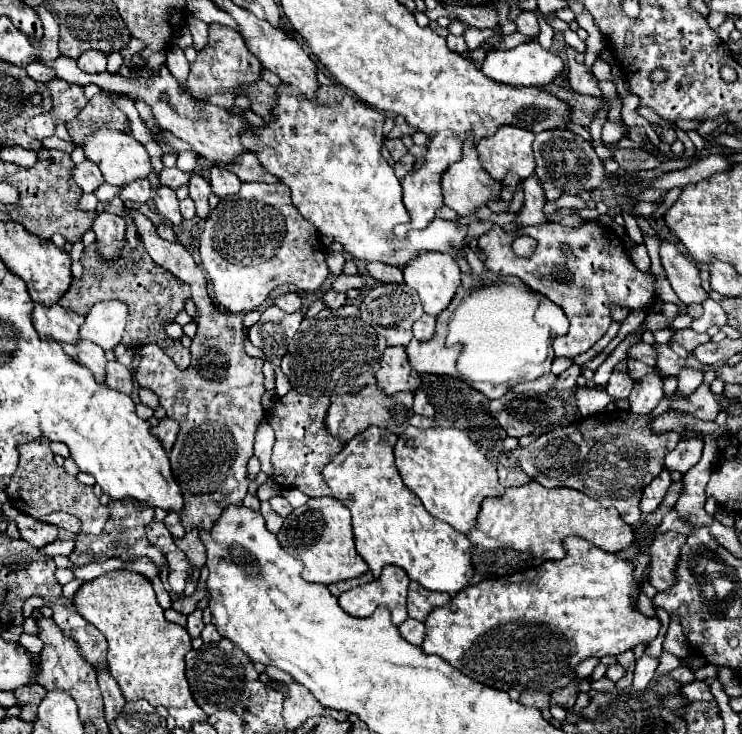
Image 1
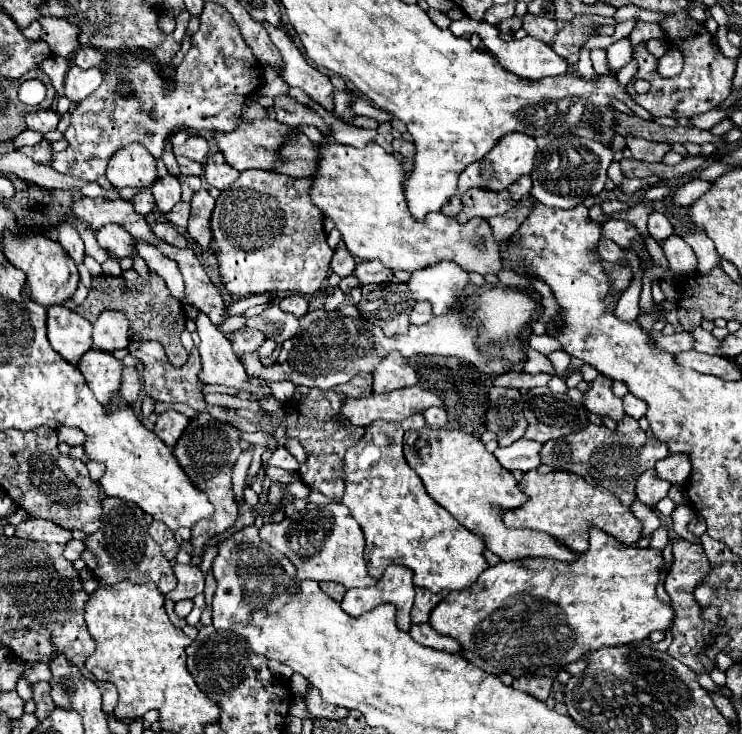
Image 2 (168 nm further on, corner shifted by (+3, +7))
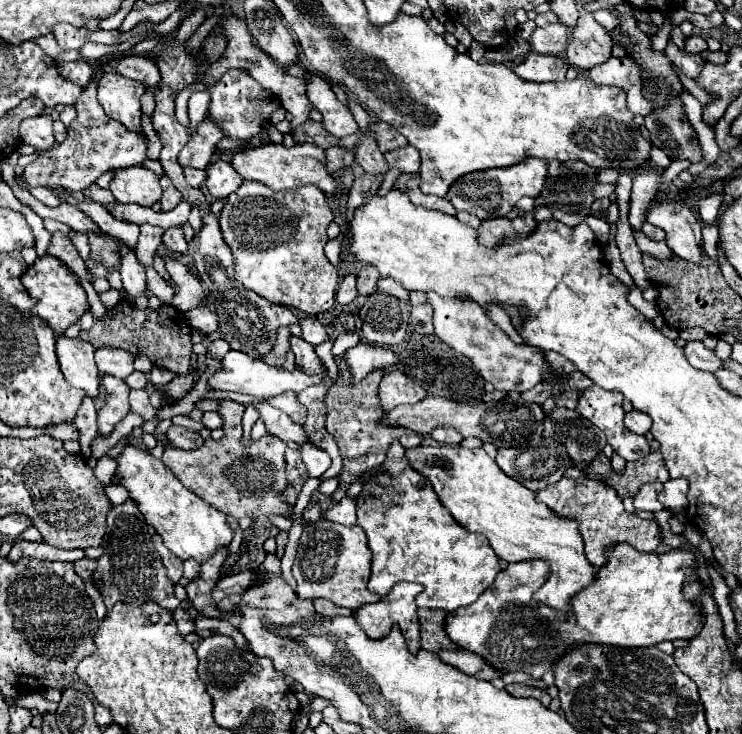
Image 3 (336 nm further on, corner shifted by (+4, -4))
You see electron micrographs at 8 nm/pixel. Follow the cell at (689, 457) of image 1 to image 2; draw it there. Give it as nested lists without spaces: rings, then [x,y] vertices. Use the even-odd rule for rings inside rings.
[[[672,453],[664,461],[656,463],[656,473],[672,485],[684,485],[690,475],[690,467],[692,463],[684,457],[684,453]]]

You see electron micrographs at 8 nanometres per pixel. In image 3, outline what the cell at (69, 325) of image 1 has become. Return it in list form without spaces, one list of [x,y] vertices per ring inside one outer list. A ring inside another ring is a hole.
[[[57,338],[57,356],[65,380],[87,392],[87,396],[99,396],[99,372],[93,362],[95,348],[81,338]]]

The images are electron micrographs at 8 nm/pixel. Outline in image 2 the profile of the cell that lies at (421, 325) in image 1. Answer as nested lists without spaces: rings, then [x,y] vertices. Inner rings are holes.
[[[426,301],[416,303],[416,307],[410,313],[410,323],[412,325],[424,325],[430,319],[432,319],[432,307],[430,307],[430,303],[426,303]]]

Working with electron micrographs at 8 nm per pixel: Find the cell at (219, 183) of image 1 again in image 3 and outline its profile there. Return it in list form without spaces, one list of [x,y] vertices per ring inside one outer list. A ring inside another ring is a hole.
[[[215,160],[207,164],[205,172],[207,172],[207,182],[205,182],[207,190],[217,200],[225,200],[243,182],[243,178],[233,170],[231,162],[225,162],[225,160]]]

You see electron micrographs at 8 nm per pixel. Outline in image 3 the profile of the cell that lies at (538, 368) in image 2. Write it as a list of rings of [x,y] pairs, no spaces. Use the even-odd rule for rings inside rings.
[[[489,304],[485,310],[487,316],[495,322],[516,344],[522,344],[523,339],[515,330],[508,314],[495,304]]]

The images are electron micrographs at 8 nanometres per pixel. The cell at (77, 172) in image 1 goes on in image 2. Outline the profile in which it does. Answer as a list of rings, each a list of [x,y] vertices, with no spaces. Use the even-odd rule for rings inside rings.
[[[218,3],[204,5],[200,29],[192,35],[192,47],[170,77],[160,77],[160,69],[144,61],[138,51],[122,53],[120,61],[116,61],[116,55],[108,55],[106,61],[108,69],[104,71],[100,89],[80,101],[72,111],[70,125],[64,133],[64,139],[70,143],[68,149],[52,155],[52,167],[58,173],[80,177],[82,181],[96,181],[104,175],[114,151],[132,141],[142,143],[160,159],[168,133],[184,127],[194,131],[232,131],[244,101],[260,87],[260,65],[252,49],[248,49],[248,43],[240,37],[232,15]],[[120,75],[132,89],[136,87],[132,97],[120,97],[120,93],[116,93]]]

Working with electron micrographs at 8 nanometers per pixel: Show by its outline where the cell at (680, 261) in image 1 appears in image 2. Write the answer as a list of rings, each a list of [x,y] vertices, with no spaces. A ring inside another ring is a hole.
[[[650,213],[650,217],[648,217],[648,231],[658,243],[662,243],[664,239],[674,235],[674,225],[662,213]]]

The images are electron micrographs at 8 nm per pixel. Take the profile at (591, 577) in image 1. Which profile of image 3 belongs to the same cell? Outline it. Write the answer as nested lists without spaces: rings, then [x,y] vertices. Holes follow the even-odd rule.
[[[617,544],[609,550],[609,562],[597,570],[595,582],[589,588],[583,588],[571,600],[573,612],[563,614],[563,612],[551,610],[549,606],[541,606],[533,600],[533,594],[545,584],[549,576],[547,562],[541,562],[541,560],[515,562],[515,564],[509,564],[505,570],[501,570],[495,576],[495,582],[491,584],[491,588],[487,588],[473,604],[469,604],[467,608],[459,608],[447,616],[447,622],[445,622],[447,636],[459,648],[479,654],[485,662],[489,662],[499,672],[503,674],[527,672],[535,680],[541,680],[541,676],[553,666],[553,662],[579,642],[639,648],[639,646],[657,646],[663,640],[675,640],[675,638],[691,640],[699,632],[699,626],[703,626],[701,604],[689,602],[683,598],[683,586],[687,584],[687,578],[699,580],[695,574],[695,568],[697,568],[697,558],[693,550],[647,554],[631,548],[629,544]]]

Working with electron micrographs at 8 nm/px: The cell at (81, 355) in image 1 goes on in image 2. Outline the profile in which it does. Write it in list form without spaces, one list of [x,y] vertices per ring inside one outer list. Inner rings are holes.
[[[90,349],[80,357],[80,373],[88,381],[90,389],[94,391],[96,399],[106,405],[110,399],[110,393],[116,393],[120,389],[120,371],[122,361],[114,359],[112,353],[100,353],[96,349]]]

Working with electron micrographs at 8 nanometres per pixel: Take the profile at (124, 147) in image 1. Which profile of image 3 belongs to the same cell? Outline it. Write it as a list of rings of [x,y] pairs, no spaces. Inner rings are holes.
[[[143,166],[121,168],[111,180],[111,192],[121,204],[139,204],[151,208],[161,196],[159,176]]]

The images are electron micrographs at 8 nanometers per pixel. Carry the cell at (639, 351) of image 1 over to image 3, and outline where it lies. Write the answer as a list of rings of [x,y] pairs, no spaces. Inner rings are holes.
[[[689,342],[685,346],[685,356],[689,360],[691,366],[699,368],[699,370],[707,370],[707,372],[717,372],[721,370],[725,364],[715,356],[715,352],[707,350],[703,346],[703,342]]]

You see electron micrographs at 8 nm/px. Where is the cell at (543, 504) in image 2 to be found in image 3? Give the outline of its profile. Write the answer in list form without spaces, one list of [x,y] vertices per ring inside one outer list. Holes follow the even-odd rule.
[[[563,478],[553,486],[547,486],[545,490],[537,492],[537,502],[547,504],[551,510],[559,512],[559,516],[571,516],[579,522],[581,536],[585,540],[585,552],[587,560],[601,568],[607,562],[607,548],[613,544],[627,542],[639,552],[655,552],[655,548],[661,542],[659,526],[655,520],[643,520],[639,516],[627,514],[621,502],[621,496],[617,496],[615,488],[607,488],[603,482],[595,482],[591,478]]]

